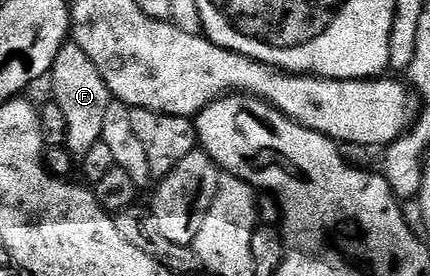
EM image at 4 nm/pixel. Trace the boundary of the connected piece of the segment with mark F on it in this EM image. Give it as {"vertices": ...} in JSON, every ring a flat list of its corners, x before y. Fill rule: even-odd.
{"vertices":[[72,41,65,42,59,49,53,62,52,79,52,102,57,103,59,109,63,109,63,117,67,117,65,147,74,160,84,160,85,155,101,142,103,116,107,114,111,102,109,86,107,81,103,81,99,69,95,69,95,61,91,61,91,57,87,57,87,53,83,53,83,49]]}

